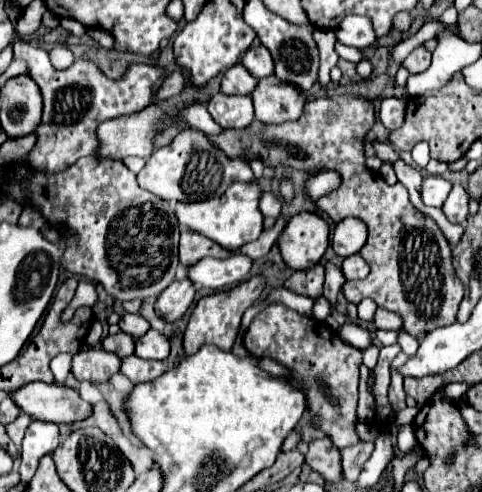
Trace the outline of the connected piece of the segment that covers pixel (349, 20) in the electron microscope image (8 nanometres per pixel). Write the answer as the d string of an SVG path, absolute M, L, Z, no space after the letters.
M347 16L335 30L335 36L345 46L365 48L375 40L375 32L371 20L365 16Z

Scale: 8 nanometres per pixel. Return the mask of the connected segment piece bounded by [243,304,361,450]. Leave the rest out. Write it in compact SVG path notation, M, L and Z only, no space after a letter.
M269 304L261 314L257 314L243 338L243 344L249 354L255 354L257 358L269 356L291 368L295 374L295 382L291 382L293 386L299 388L299 382L305 382L309 392L307 404L313 414L311 420L317 428L327 432L339 450L359 442L353 430L357 424L355 408L361 366L361 352L357 348L341 340L325 322L303 316L283 304Z

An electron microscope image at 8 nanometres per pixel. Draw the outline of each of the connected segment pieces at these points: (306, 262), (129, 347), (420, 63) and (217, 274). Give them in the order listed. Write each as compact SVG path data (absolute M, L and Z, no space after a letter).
M299 212L285 224L277 238L277 246L289 268L311 268L329 246L329 226L315 212Z
M125 332L107 336L107 338L103 338L101 344L103 344L103 350L113 352L113 354L117 354L119 358L131 356L133 350L135 350L135 340L133 340L129 334L125 334Z
M425 44L417 46L405 60L403 60L403 66L411 72L411 74L417 74L417 72L423 72L429 68L429 62L431 62L431 52L425 48Z
M233 254L225 260L203 258L189 268L189 280L193 284L201 284L205 288L225 288L237 282L243 282L253 266L253 260L243 254Z

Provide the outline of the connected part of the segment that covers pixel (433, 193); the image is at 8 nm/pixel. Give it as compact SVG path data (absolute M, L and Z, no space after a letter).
M427 176L423 180L423 186L421 186L423 204L441 208L443 202L447 200L447 196L449 196L449 190L451 190L451 182L449 180L445 180L441 176Z

